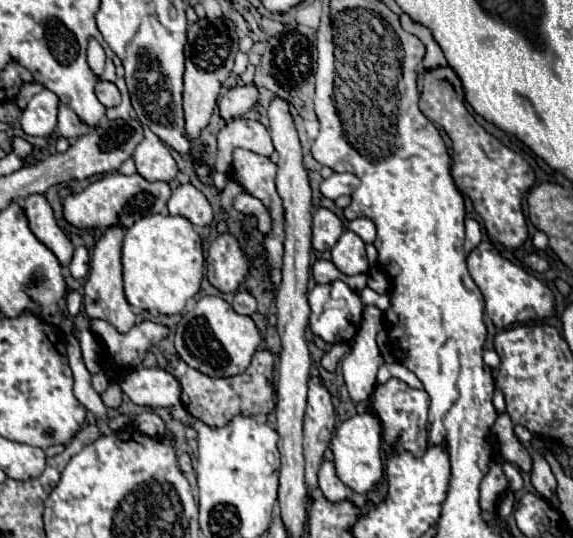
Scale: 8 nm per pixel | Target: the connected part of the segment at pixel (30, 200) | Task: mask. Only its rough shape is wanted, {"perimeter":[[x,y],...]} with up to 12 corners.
{"perimeter":[[29,195],[23,209],[35,237],[63,267],[73,243],[57,225],[43,195]]}

